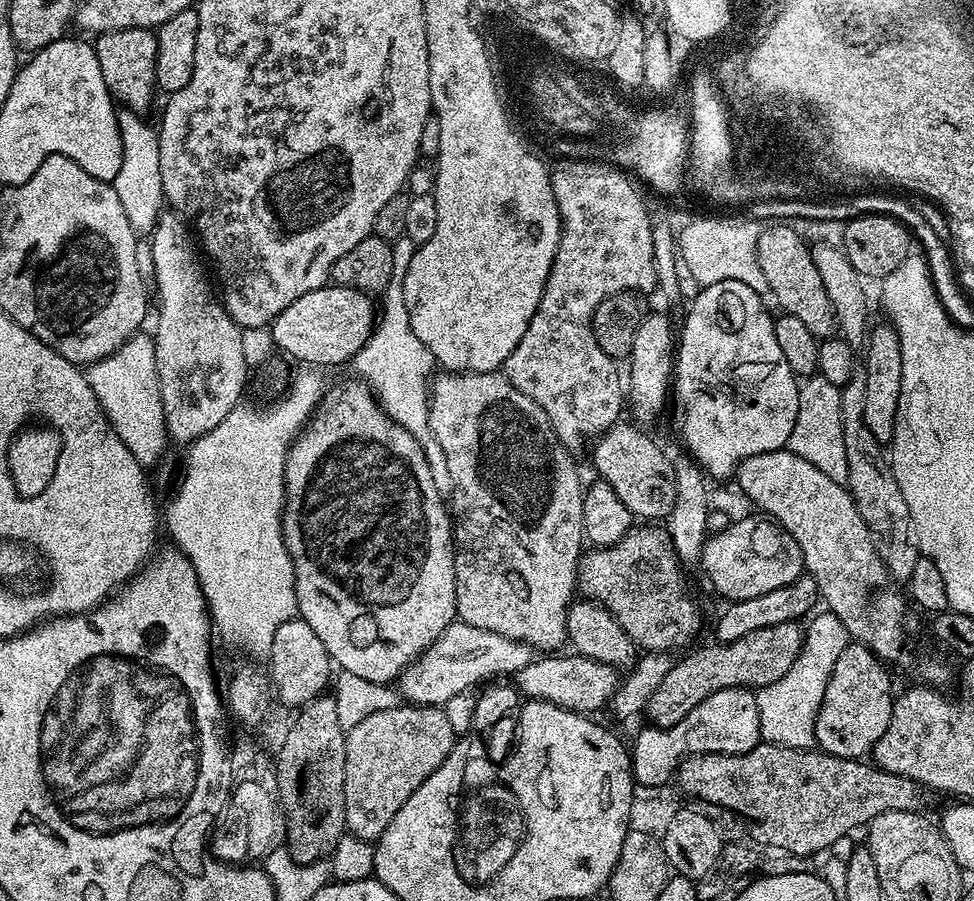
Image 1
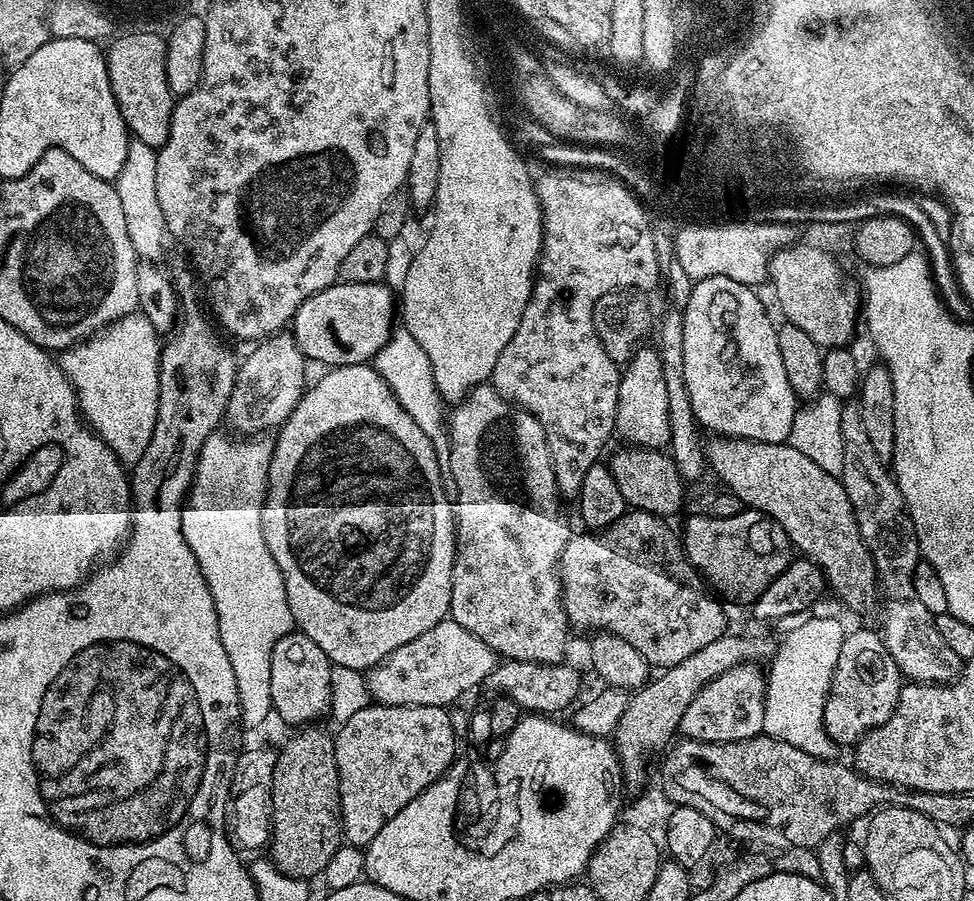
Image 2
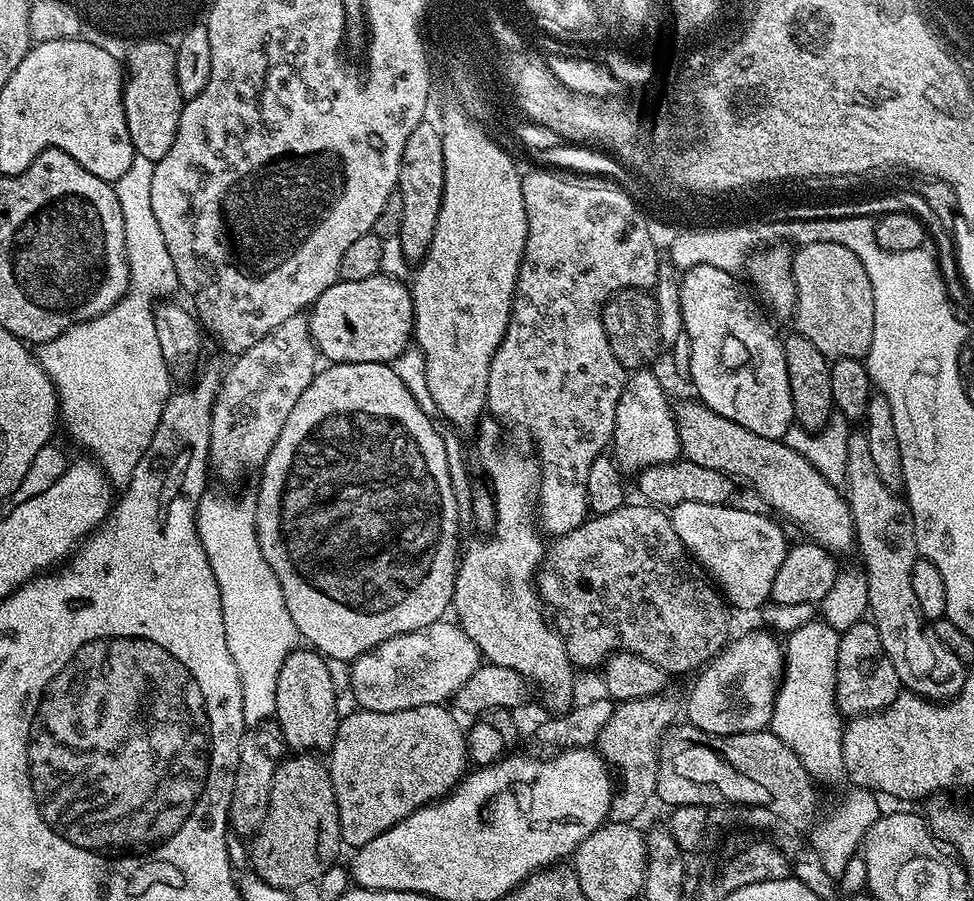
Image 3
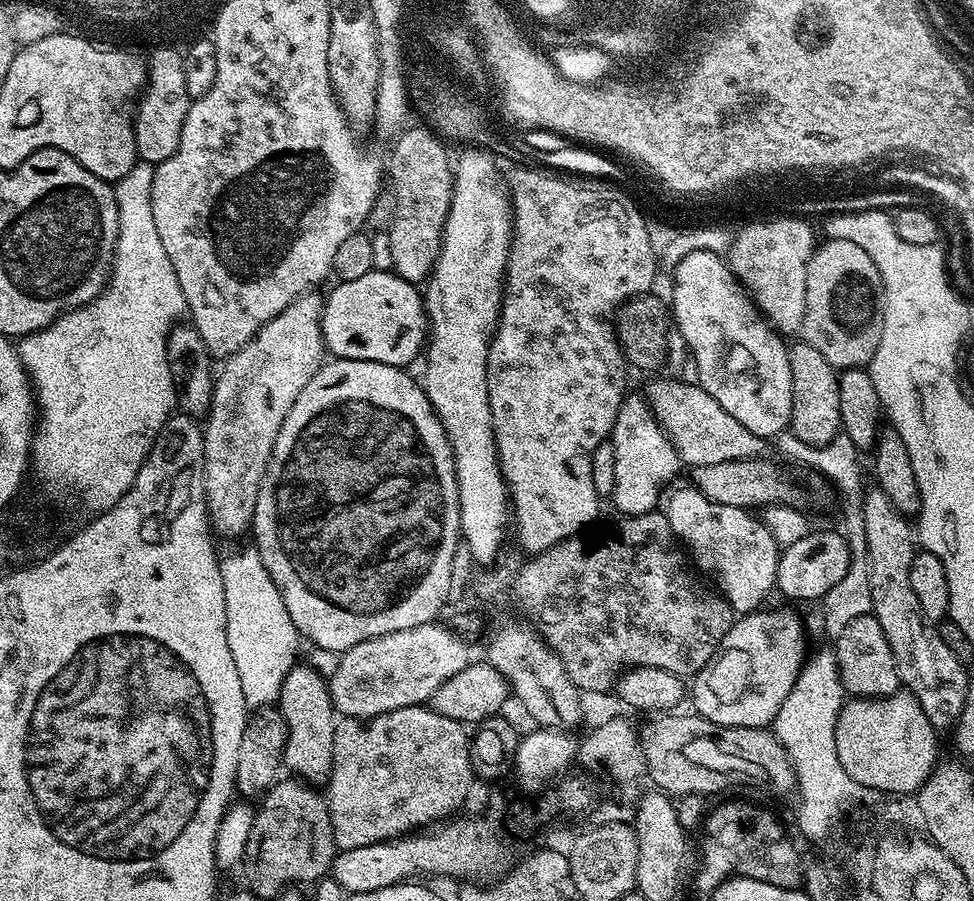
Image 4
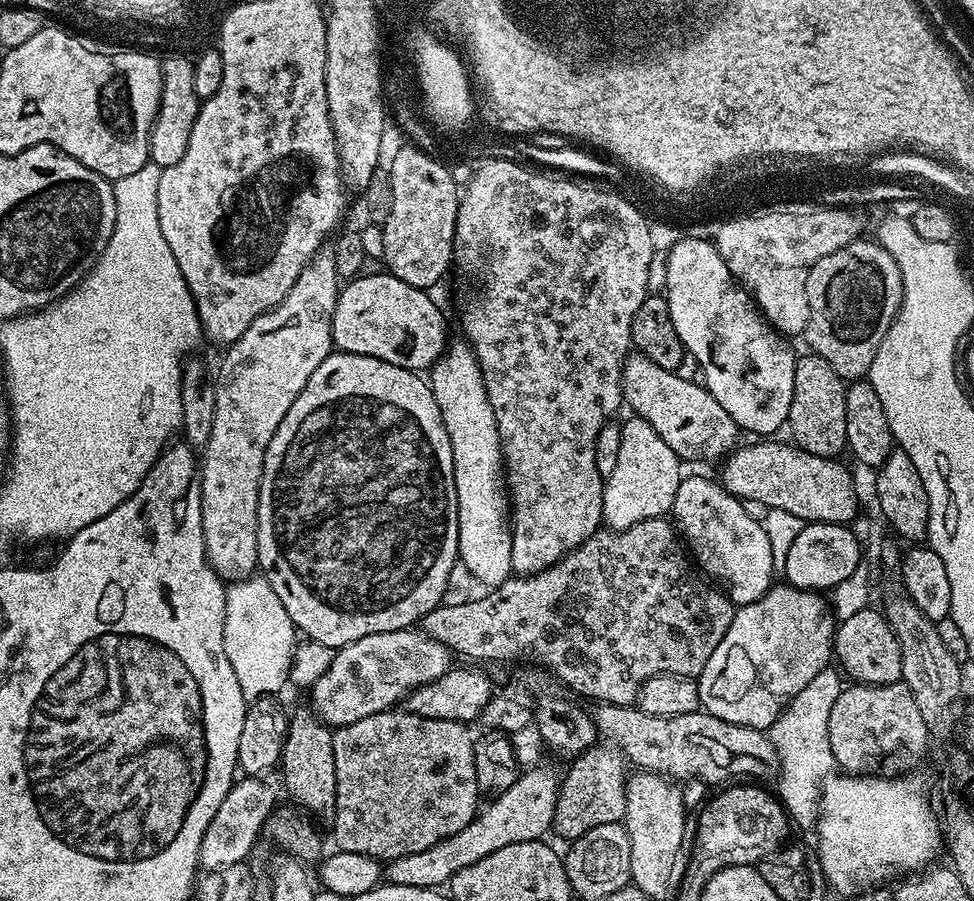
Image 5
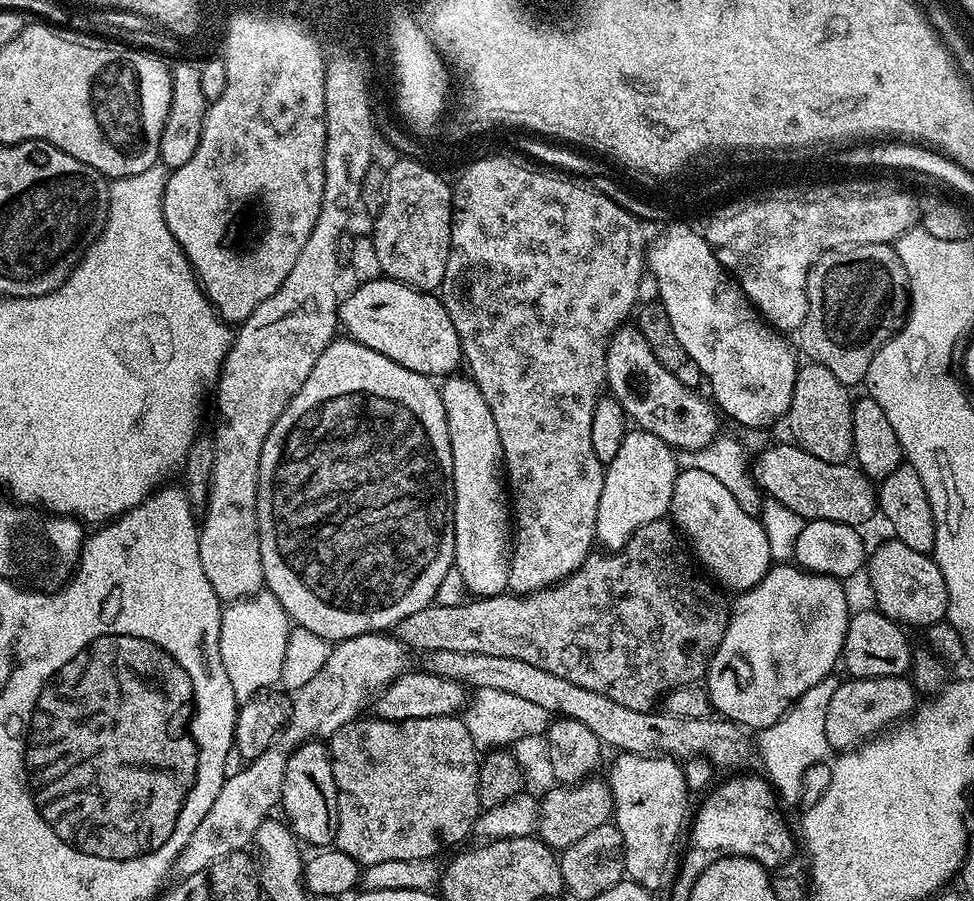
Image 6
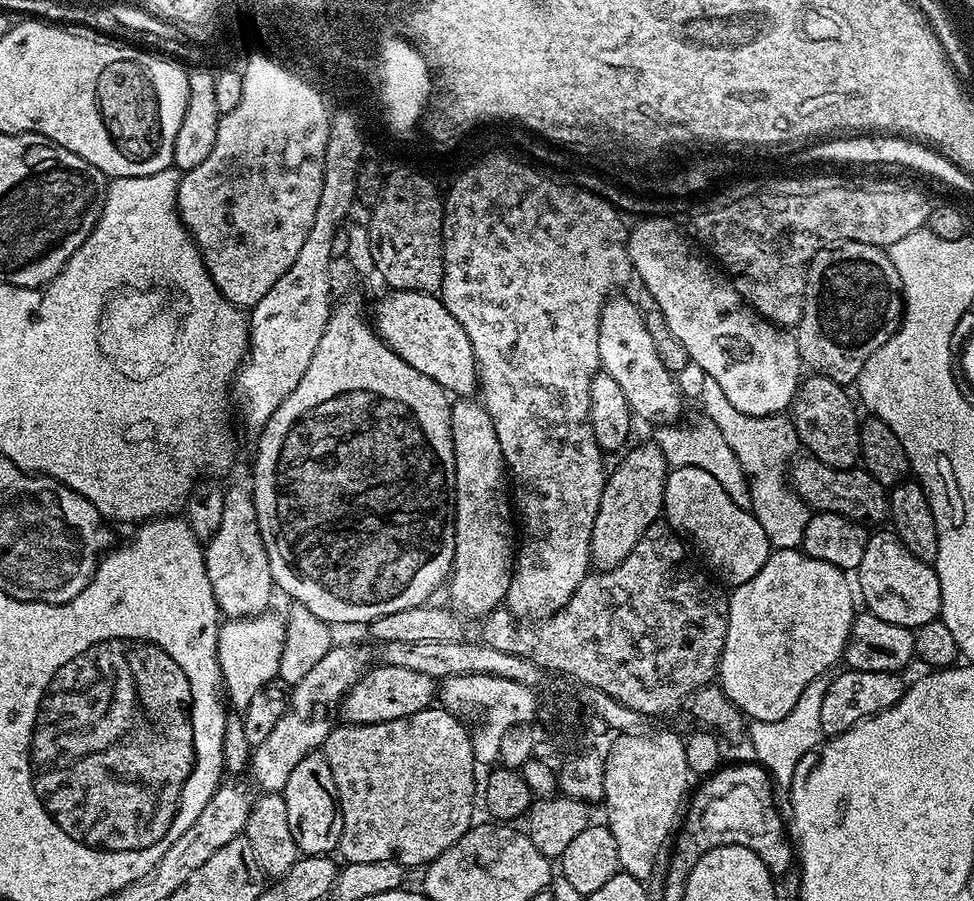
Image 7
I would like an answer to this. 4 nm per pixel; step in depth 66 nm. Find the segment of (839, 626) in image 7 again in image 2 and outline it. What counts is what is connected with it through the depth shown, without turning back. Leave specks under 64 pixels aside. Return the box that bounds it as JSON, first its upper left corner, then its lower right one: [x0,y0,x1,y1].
[679,663,766,742]

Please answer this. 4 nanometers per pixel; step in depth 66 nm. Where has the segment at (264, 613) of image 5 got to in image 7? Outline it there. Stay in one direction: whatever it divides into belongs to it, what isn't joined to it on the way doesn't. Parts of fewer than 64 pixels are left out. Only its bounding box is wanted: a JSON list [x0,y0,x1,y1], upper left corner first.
[216,610,334,712]

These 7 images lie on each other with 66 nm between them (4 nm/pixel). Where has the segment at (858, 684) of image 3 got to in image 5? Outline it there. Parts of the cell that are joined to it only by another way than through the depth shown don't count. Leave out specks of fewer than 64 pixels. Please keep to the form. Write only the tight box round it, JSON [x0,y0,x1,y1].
[834,606,902,684]

